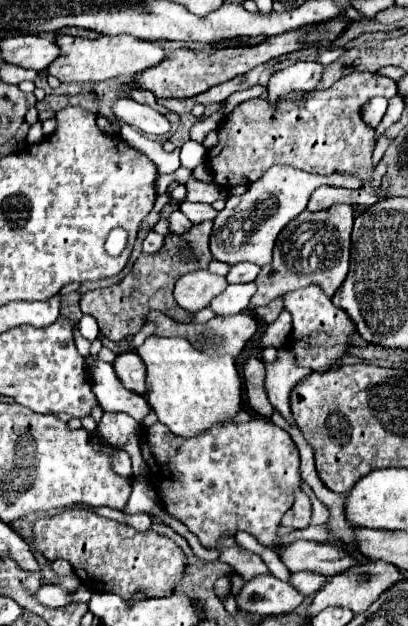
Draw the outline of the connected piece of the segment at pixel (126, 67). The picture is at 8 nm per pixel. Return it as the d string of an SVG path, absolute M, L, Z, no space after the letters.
M62 34L56 38L56 44L60 48L58 60L54 60L54 64L50 64L46 72L60 82L102 82L122 74L138 74L160 64L166 54L160 42L146 42L132 36L100 36L96 40L90 40Z

